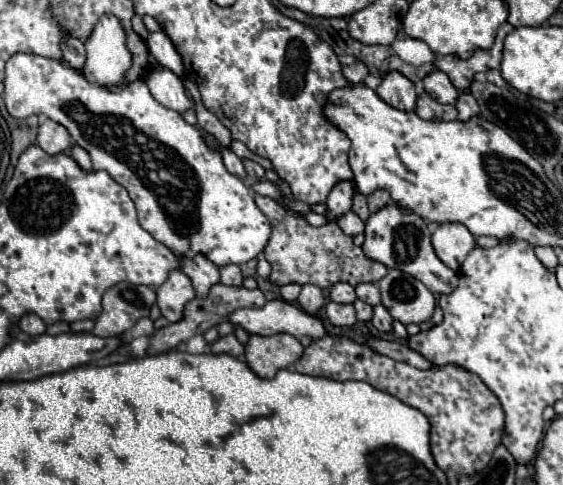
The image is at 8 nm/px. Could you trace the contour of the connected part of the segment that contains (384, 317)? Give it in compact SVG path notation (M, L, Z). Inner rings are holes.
M381 305L373 307L373 319L371 319L371 323L375 325L377 331L383 331L383 333L393 331L393 319L391 319L389 311L385 311L385 307L381 307Z

